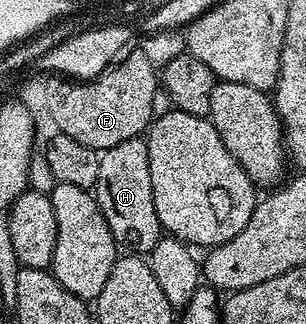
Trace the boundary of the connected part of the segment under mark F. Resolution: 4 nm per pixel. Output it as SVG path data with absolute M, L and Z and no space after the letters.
M134 48L134 51L128 54L97 78L71 80L66 76L47 77L48 109L56 120L59 134L72 136L72 140L80 140L80 144L88 144L88 148L101 152L108 148L116 148L116 144L124 144L124 140L132 140L147 133L154 118L152 96L156 96L160 88L160 74L154 62L148 60L148 56L144 56L142 49Z

